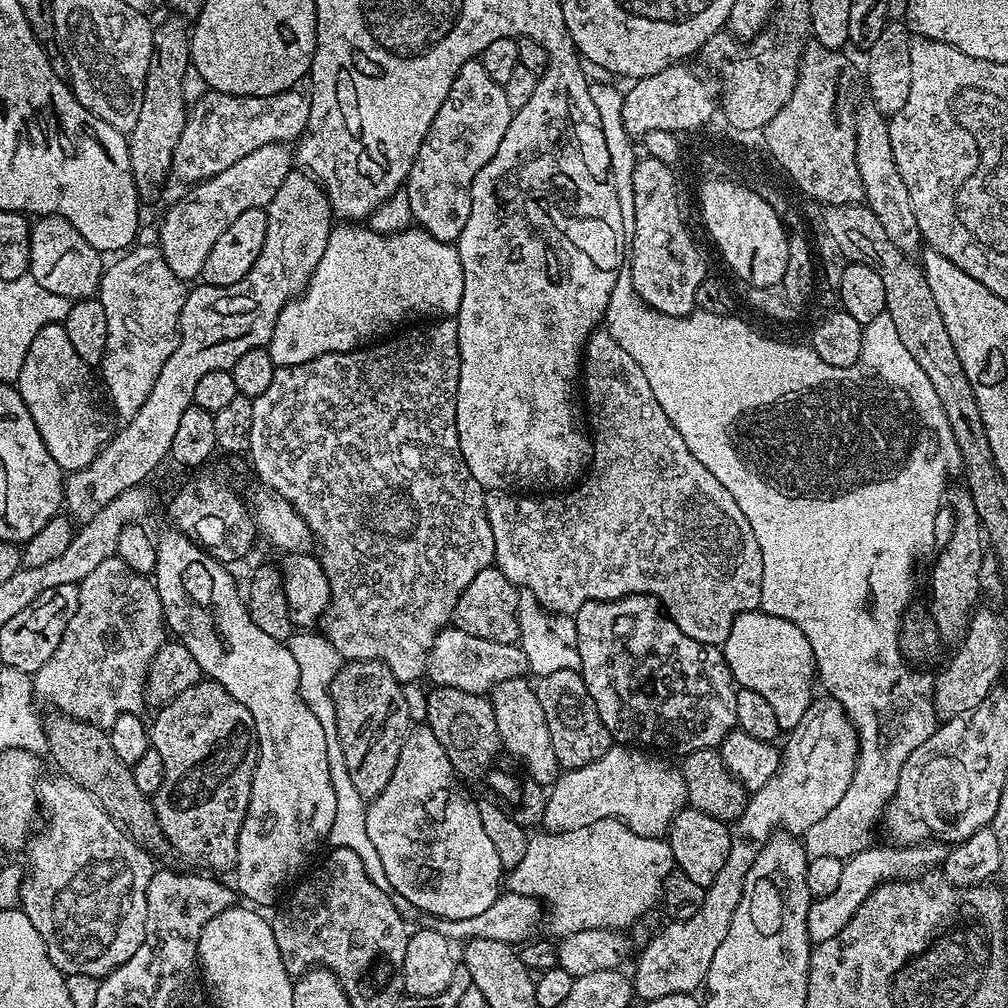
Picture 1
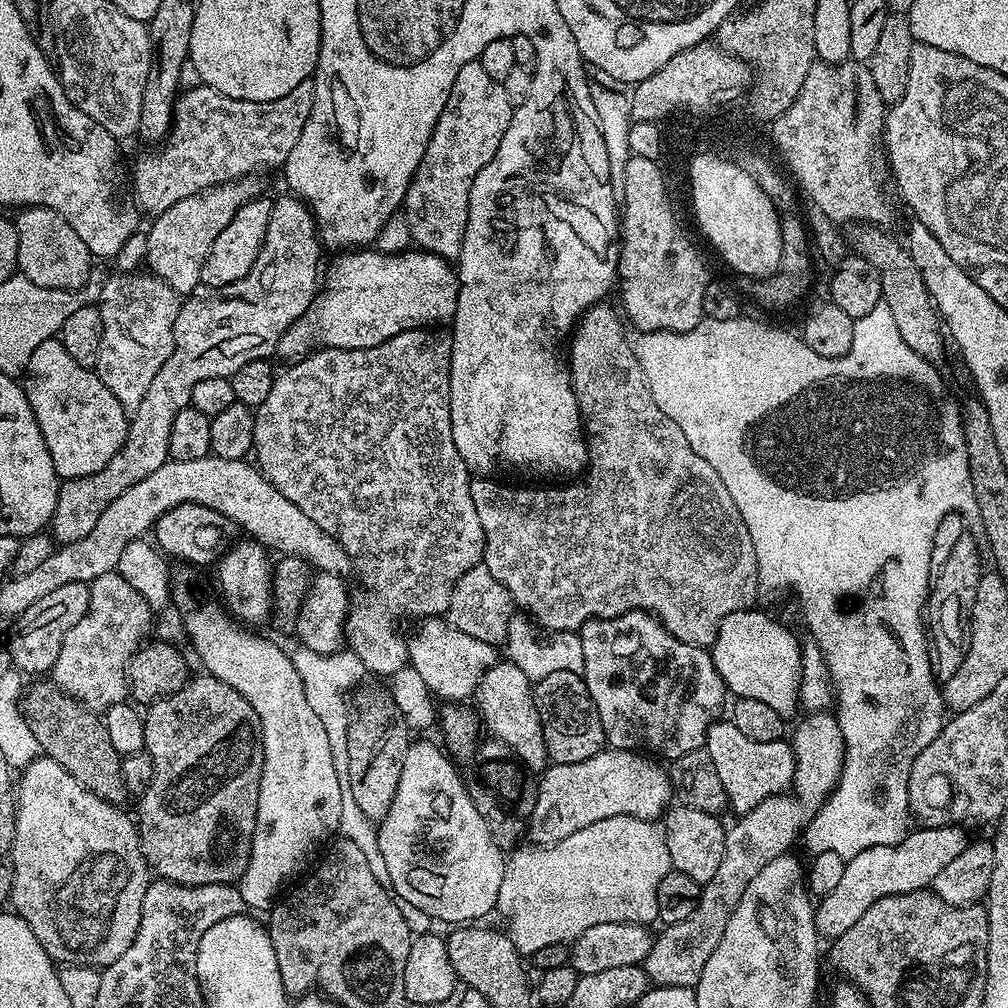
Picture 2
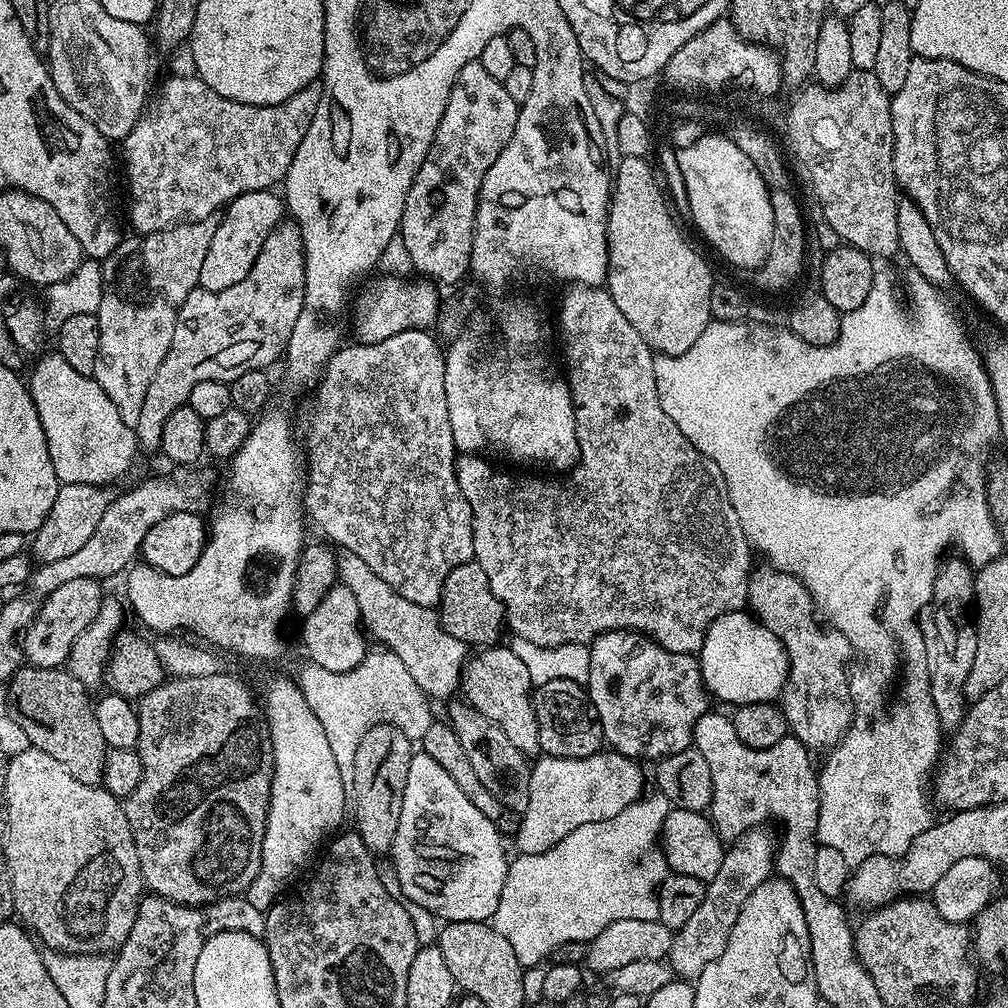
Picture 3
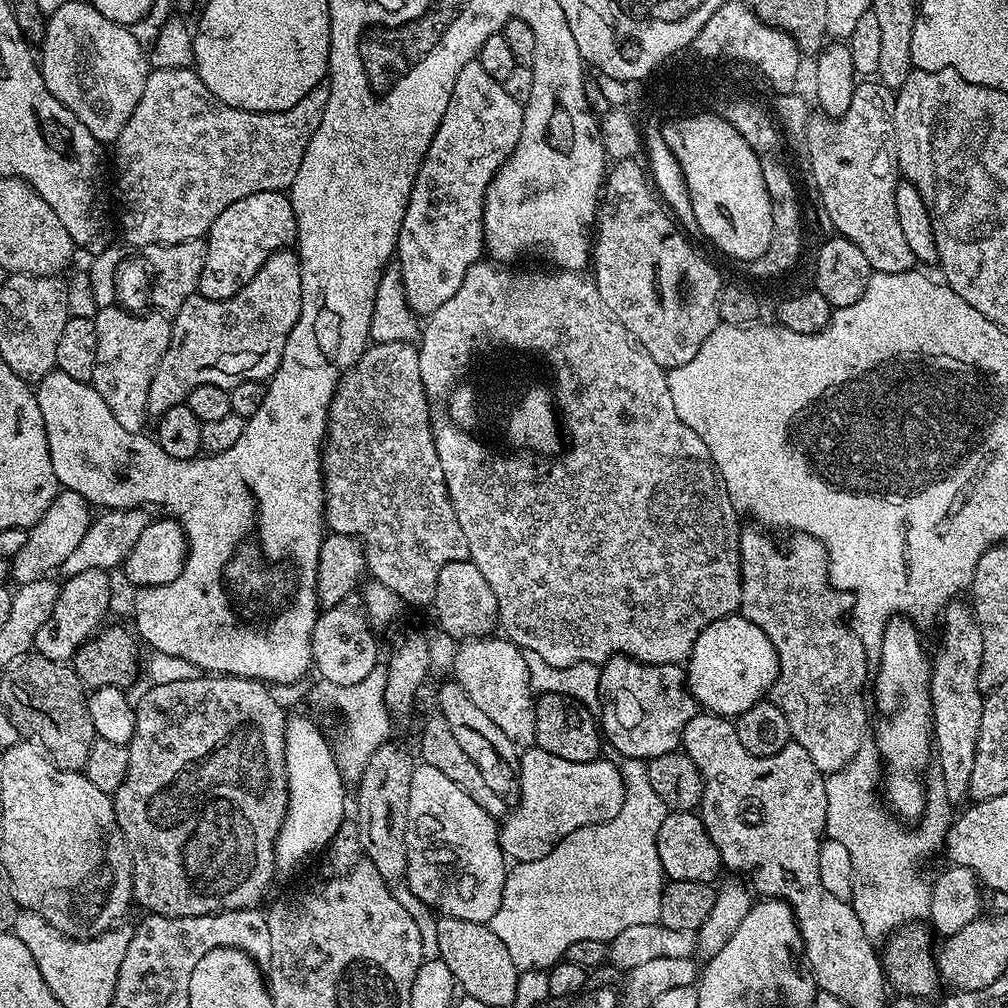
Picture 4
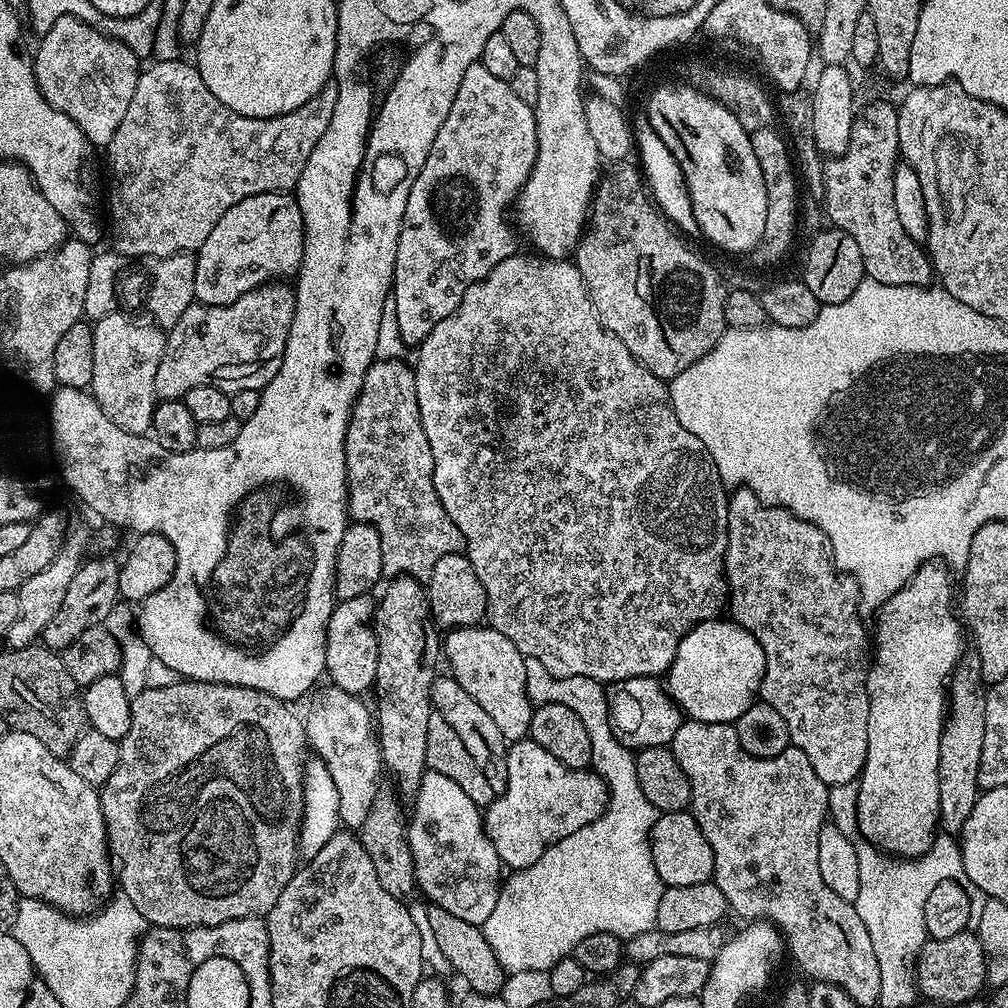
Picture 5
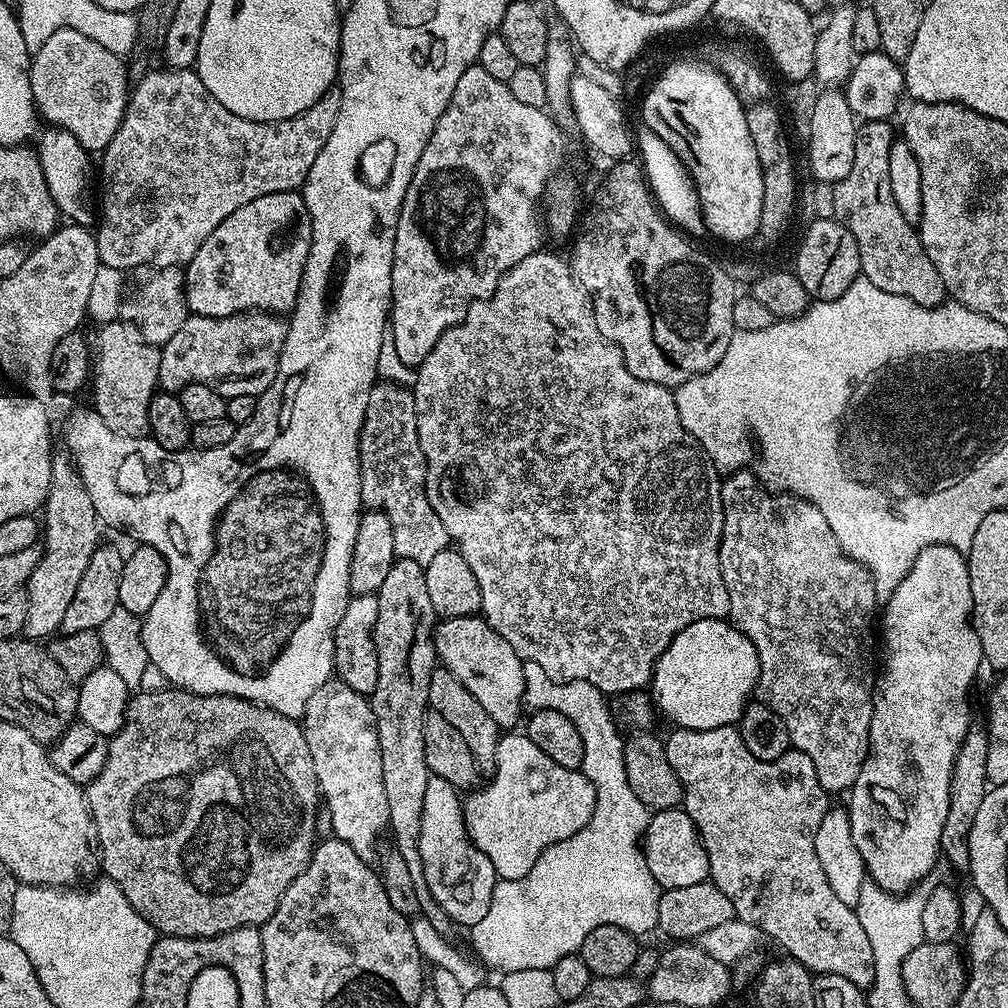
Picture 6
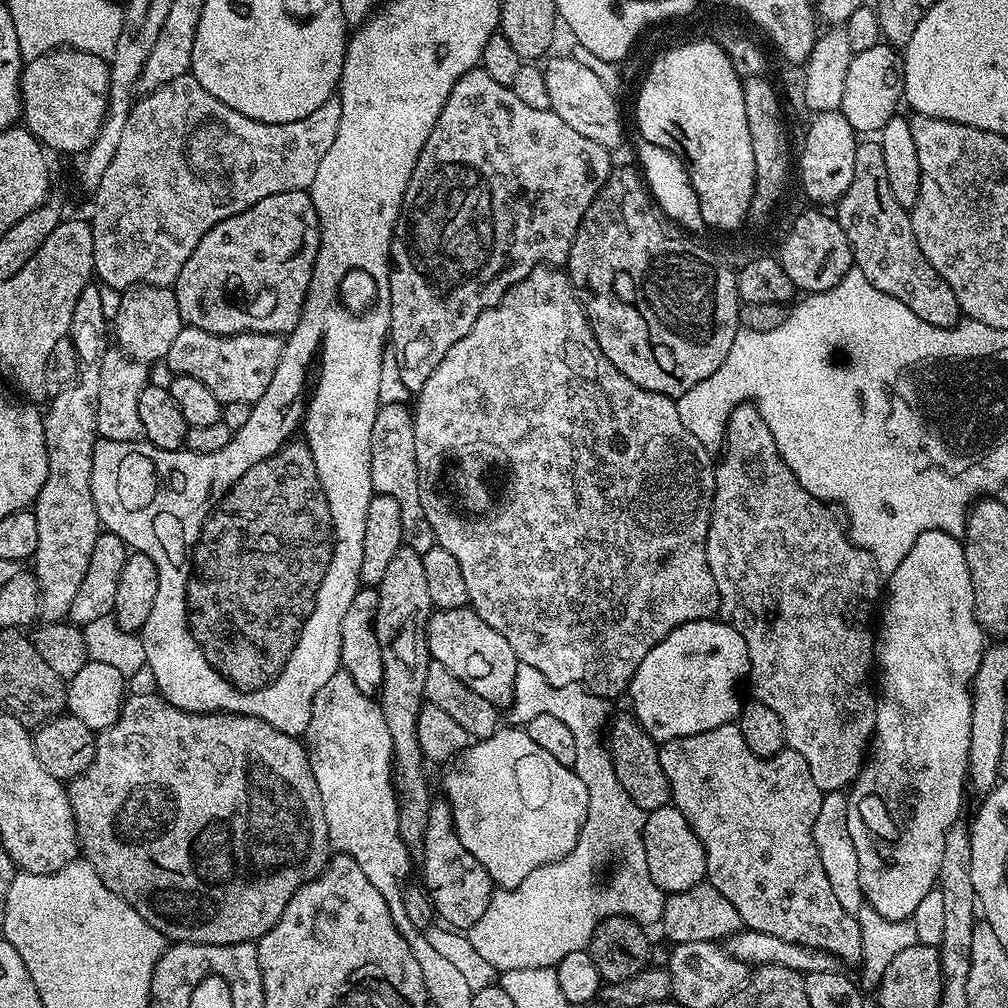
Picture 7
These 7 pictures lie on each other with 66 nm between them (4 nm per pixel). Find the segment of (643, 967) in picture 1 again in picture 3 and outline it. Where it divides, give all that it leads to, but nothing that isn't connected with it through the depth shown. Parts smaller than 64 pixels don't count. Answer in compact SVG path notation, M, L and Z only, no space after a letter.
M753 826L736 839L725 851L718 874L707 881L702 906L698 906L697 912L686 921L686 926L675 929L666 963L679 979L695 982L702 970L720 957L722 950L726 950L726 942L730 942L730 930L734 930L734 922L738 922L746 898L750 898L750 894L773 875L778 840L768 830L764 826Z

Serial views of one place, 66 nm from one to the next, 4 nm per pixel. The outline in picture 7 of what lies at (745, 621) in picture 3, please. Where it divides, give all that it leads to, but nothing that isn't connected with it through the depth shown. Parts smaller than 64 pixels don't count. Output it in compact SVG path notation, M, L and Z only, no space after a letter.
M720 618L695 620L670 630L670 634L666 634L666 638L662 638L662 642L658 642L658 646L654 646L646 658L642 658L632 683L628 685L627 695L632 696L631 711L636 723L647 736L663 742L679 736L702 734L706 730L733 723L739 717L742 707L742 699L736 691L740 688L740 680L742 684L747 675L748 651L746 642L742 642L742 634L738 634L738 630Z

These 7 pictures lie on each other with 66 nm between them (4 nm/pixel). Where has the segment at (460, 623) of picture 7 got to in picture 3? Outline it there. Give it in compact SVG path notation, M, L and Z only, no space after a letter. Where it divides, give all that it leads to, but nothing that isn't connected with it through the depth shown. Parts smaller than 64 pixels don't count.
M488 646L467 661L462 677L462 692L465 692L467 703L477 708L490 722L494 722L514 742L514 746L525 758L536 758L541 755L538 742L538 718L532 705L534 685L530 670L526 670L522 658L514 654L510 646Z

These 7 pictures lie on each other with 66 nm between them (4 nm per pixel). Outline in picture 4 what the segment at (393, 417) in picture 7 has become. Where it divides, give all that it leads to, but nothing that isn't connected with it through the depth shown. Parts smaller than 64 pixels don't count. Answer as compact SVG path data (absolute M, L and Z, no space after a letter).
M399 340L385 344L372 344L364 349L364 353L354 362L354 366L345 372L340 385L336 388L334 398L328 407L328 431L324 437L322 449L322 467L324 470L324 518L327 527L338 534L355 536L364 545L364 556L368 559L367 571L371 579L390 586L400 595L401 601L408 604L431 605L434 590L438 586L438 570L455 560L468 559L468 543L462 534L462 526L454 514L454 506L448 497L446 482L442 474L442 466L438 462L438 450L434 446L434 419L428 413L430 397L422 386L422 374L418 370L420 354L415 343Z

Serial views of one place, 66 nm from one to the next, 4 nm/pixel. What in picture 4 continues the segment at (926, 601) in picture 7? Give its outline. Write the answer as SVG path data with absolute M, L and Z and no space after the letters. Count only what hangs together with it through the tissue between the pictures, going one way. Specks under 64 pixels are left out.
M911 619L889 620L882 634L880 665L874 668L876 712L880 715L880 721L874 724L874 743L882 761L882 782L886 788L888 786L887 807L903 821L913 819L916 822L924 815L926 789L922 773L929 767L928 756L930 760L934 752L932 696L928 693L932 662L929 653L924 653L924 644L915 626L908 620Z

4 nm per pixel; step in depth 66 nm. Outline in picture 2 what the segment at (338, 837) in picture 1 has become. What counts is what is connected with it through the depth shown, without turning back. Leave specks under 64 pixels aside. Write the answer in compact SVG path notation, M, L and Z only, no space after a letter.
M303 646L297 647L297 649L297 652L291 653L292 661L298 670L298 678L302 678L302 690L306 690L306 702L310 702L314 714L318 714L322 727L326 729L326 738L330 741L330 754L334 754L334 770L338 770L338 786L342 786L342 818L338 829L339 835L345 840L354 842L354 846L358 846L358 850L362 850L374 878L378 878L378 882L382 882L384 888L391 889L390 873L386 870L382 850L378 850L377 825L364 817L362 810L358 810L358 802L354 802L354 794L350 794L350 782L348 781L350 704L344 701L343 692L350 691L363 676L366 676L365 666L351 650L341 650L334 653L333 656L327 656Z

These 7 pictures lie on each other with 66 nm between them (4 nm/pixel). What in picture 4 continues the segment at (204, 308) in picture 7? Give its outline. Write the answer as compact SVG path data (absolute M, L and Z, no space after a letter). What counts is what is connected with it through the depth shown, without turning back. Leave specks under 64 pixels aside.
M259 192L250 194L250 198L238 198L238 202L226 206L226 210L222 210L222 214L218 214L210 226L206 237L206 266L202 266L199 295L211 300L230 299L246 286L246 282L250 282L250 278L254 278L254 274L258 274L258 270L262 270L270 254L287 249L295 243L296 219L292 201L284 192Z

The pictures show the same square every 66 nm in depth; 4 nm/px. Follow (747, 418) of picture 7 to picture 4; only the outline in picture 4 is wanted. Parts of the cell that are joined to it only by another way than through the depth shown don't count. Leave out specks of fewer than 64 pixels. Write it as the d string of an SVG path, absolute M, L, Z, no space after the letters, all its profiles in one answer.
M745 527L740 534L742 602L740 603L739 615L746 617L750 622L754 622L754 626L758 626L758 630L762 630L762 634L766 634L766 638L770 638L770 646L774 646L774 650L778 654L778 674L776 675L776 681L772 684L770 699L774 706L778 706L778 710L782 710L782 714L786 714L786 722L790 722L792 740L798 746L802 746L802 750L806 750L806 754L810 754L810 762L814 762L814 766L818 766L820 772L825 774L840 772L851 762L854 754L858 754L861 744L865 743L866 740L864 731L867 728L869 731L870 728L870 720L868 724L868 712L864 709L864 683L867 680L869 683L870 680L870 658L866 654L862 642L856 637L855 632L853 632L851 623L846 619L846 612L844 616L845 597L842 595L840 589L832 586L832 582L828 578L828 550L824 547L824 543L810 534L798 532L787 537L789 540L785 548L779 548L768 537L771 535L763 527L751 527Z

